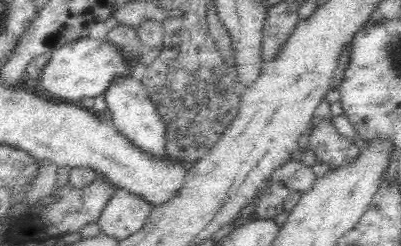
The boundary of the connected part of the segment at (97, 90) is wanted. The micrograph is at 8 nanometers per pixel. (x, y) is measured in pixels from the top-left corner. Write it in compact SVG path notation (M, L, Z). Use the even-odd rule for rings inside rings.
M92 36L80 37L53 49L53 58L45 65L36 88L46 90L52 97L63 99L67 102L78 102L84 98L96 98L106 93L116 80L131 78L132 69L140 65L140 57L141 55L133 55L133 53L129 53L121 45L110 42L108 37L104 40Z

